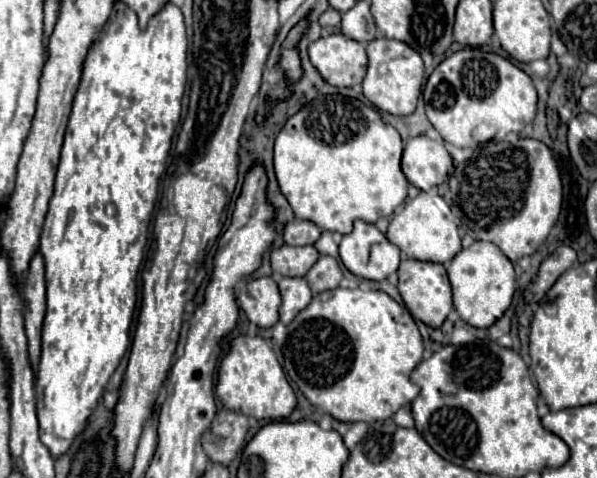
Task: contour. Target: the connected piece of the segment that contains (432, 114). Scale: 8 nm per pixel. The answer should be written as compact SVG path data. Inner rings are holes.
M465 47L441 61L423 89L425 111L443 141L465 147L519 133L535 119L537 91L531 77L509 59Z

